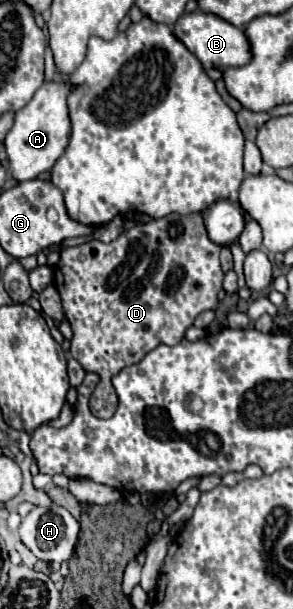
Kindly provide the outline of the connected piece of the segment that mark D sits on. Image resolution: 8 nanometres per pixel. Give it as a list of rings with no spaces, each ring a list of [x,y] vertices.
[[[198,213],[194,215],[168,215],[168,217],[162,217],[162,219],[154,219],[154,221],[148,221],[144,225],[134,225],[132,229],[124,231],[118,239],[110,241],[110,243],[102,243],[102,241],[86,241],[86,243],[80,243],[76,247],[68,247],[60,253],[60,261],[56,263],[56,271],[54,271],[54,279],[56,279],[56,289],[62,297],[62,305],[64,305],[64,313],[66,313],[66,319],[70,321],[70,327],[72,327],[72,347],[70,347],[70,355],[84,367],[84,371],[92,371],[92,373],[98,373],[100,375],[100,383],[98,383],[90,397],[90,409],[96,417],[112,417],[114,411],[118,407],[118,397],[115,389],[110,383],[114,375],[120,373],[120,369],[128,367],[128,365],[134,365],[138,361],[144,359],[146,353],[150,353],[152,349],[156,349],[158,345],[176,345],[184,339],[184,333],[188,327],[192,327],[196,315],[200,315],[202,311],[206,309],[216,309],[218,305],[218,291],[222,289],[222,269],[220,269],[220,245],[216,245],[214,241],[208,239],[208,233],[206,233],[206,227],[204,227],[204,221]]]

